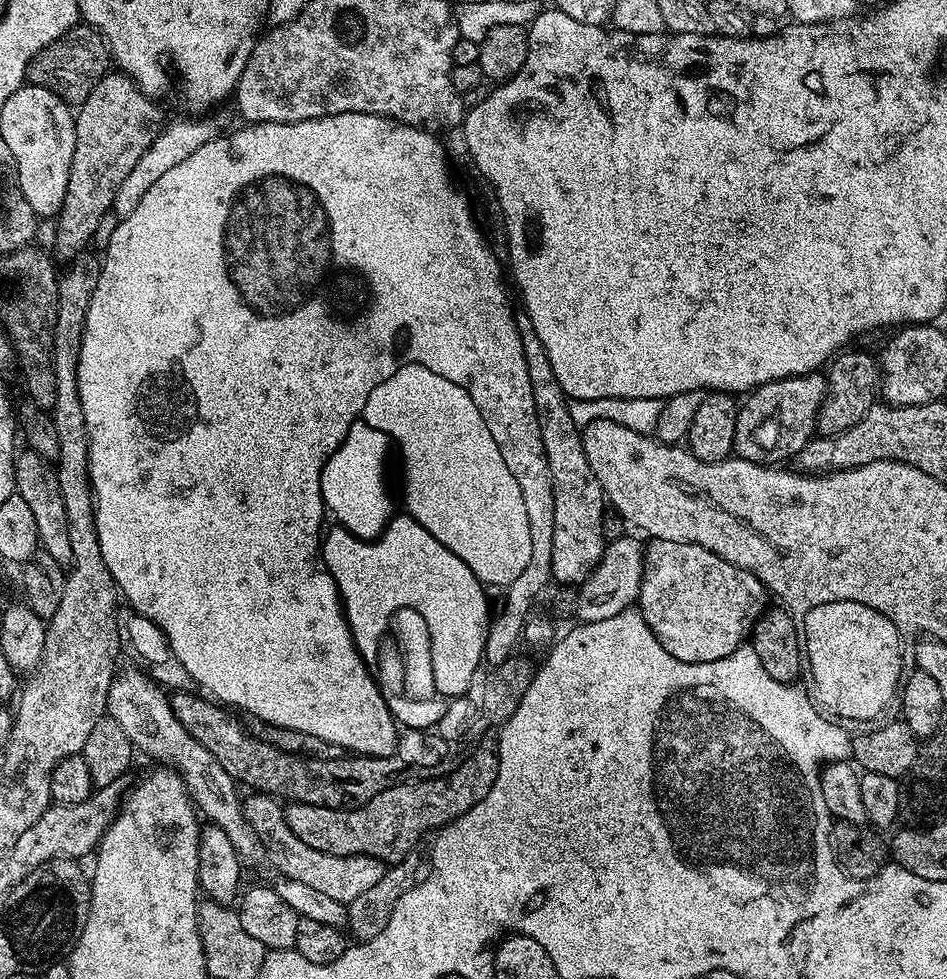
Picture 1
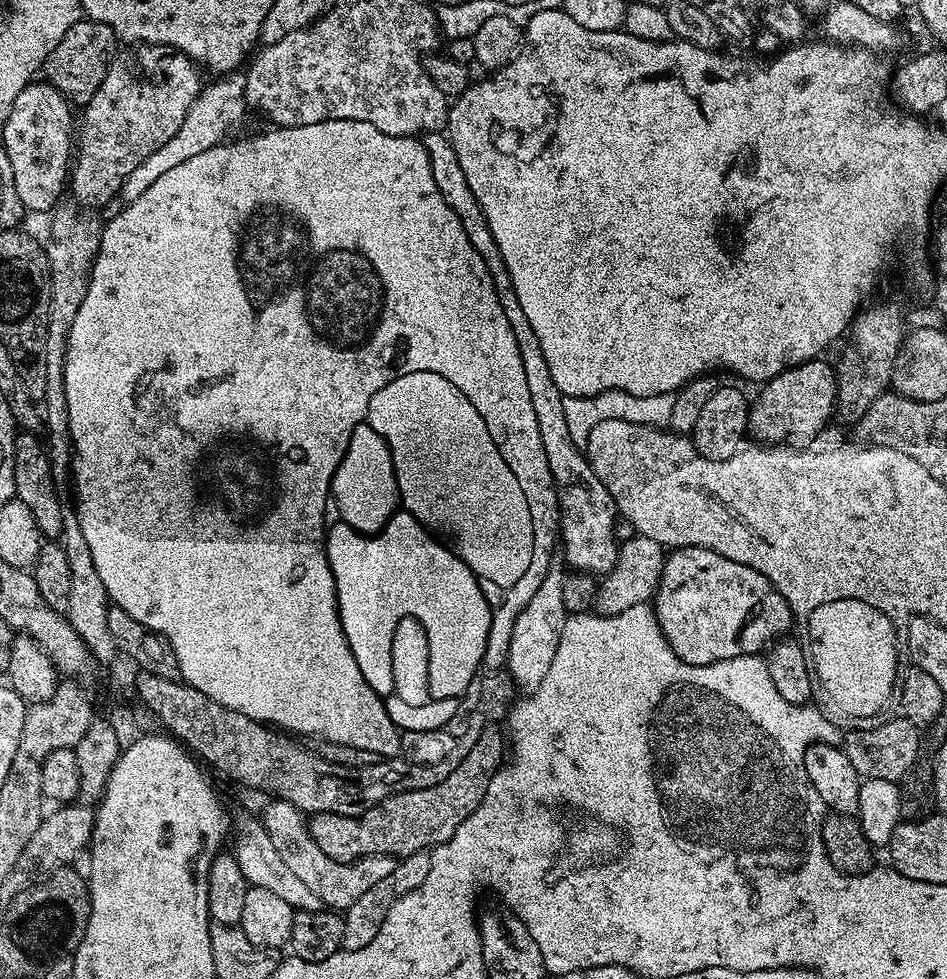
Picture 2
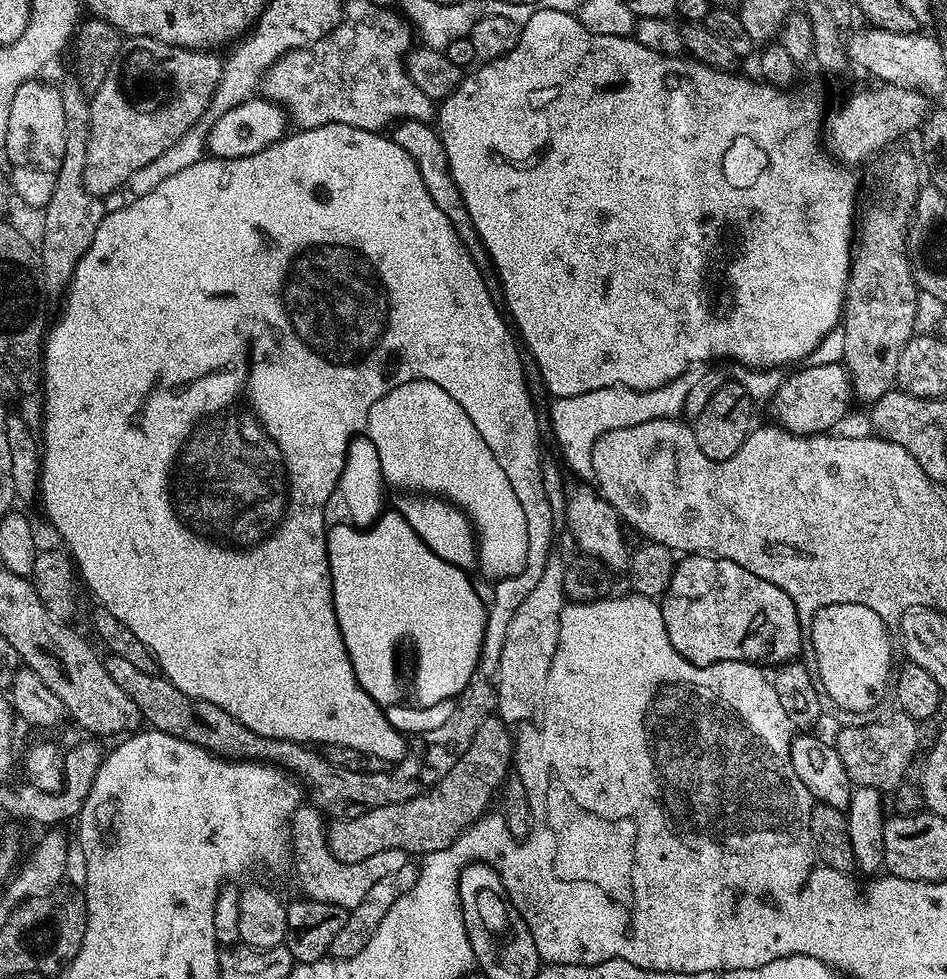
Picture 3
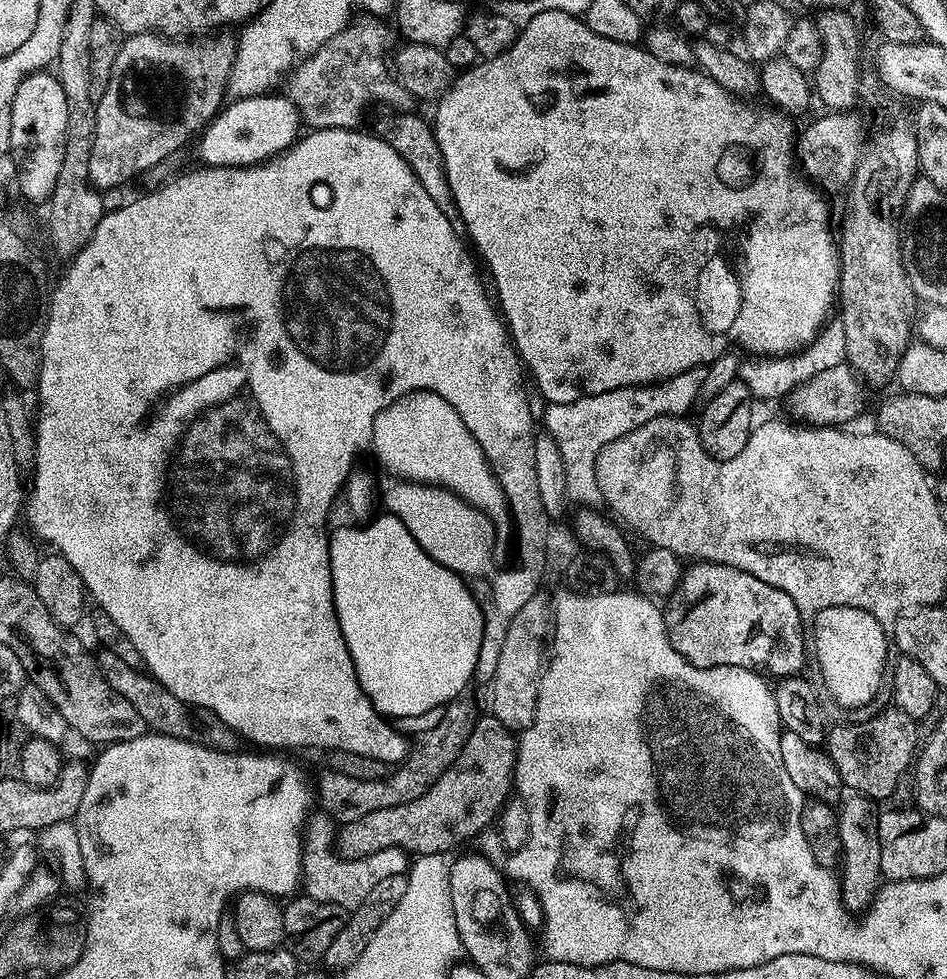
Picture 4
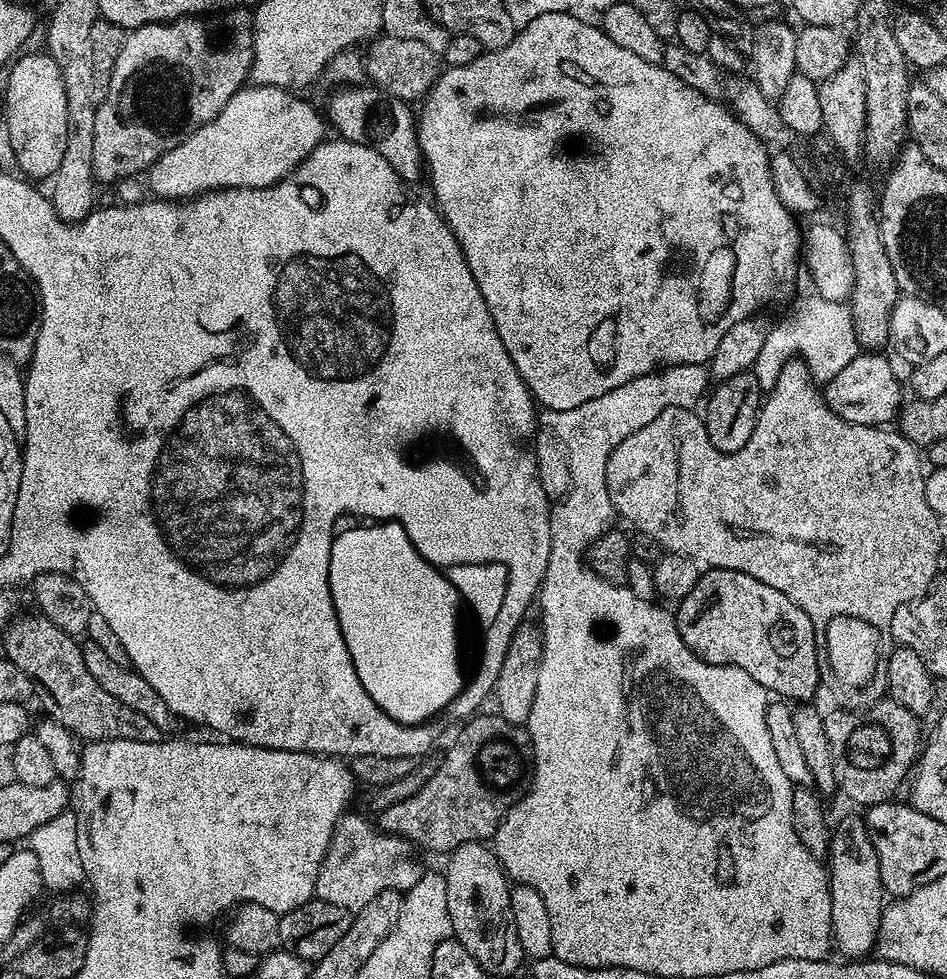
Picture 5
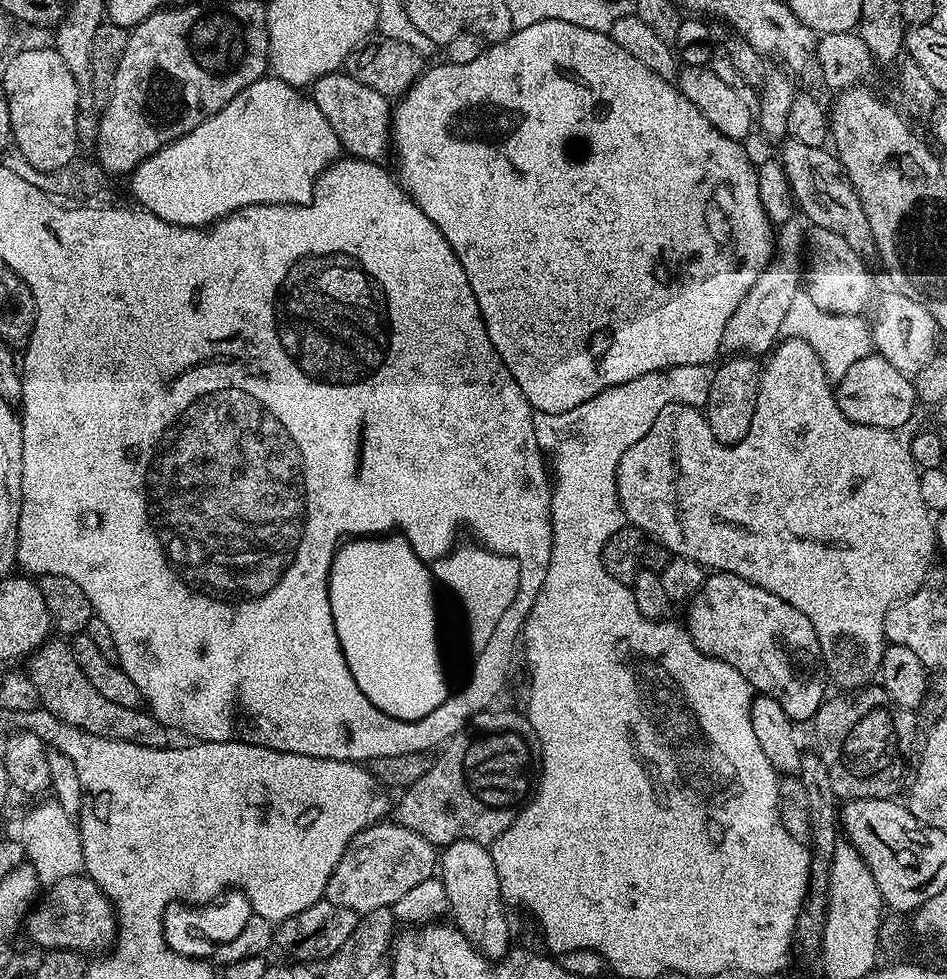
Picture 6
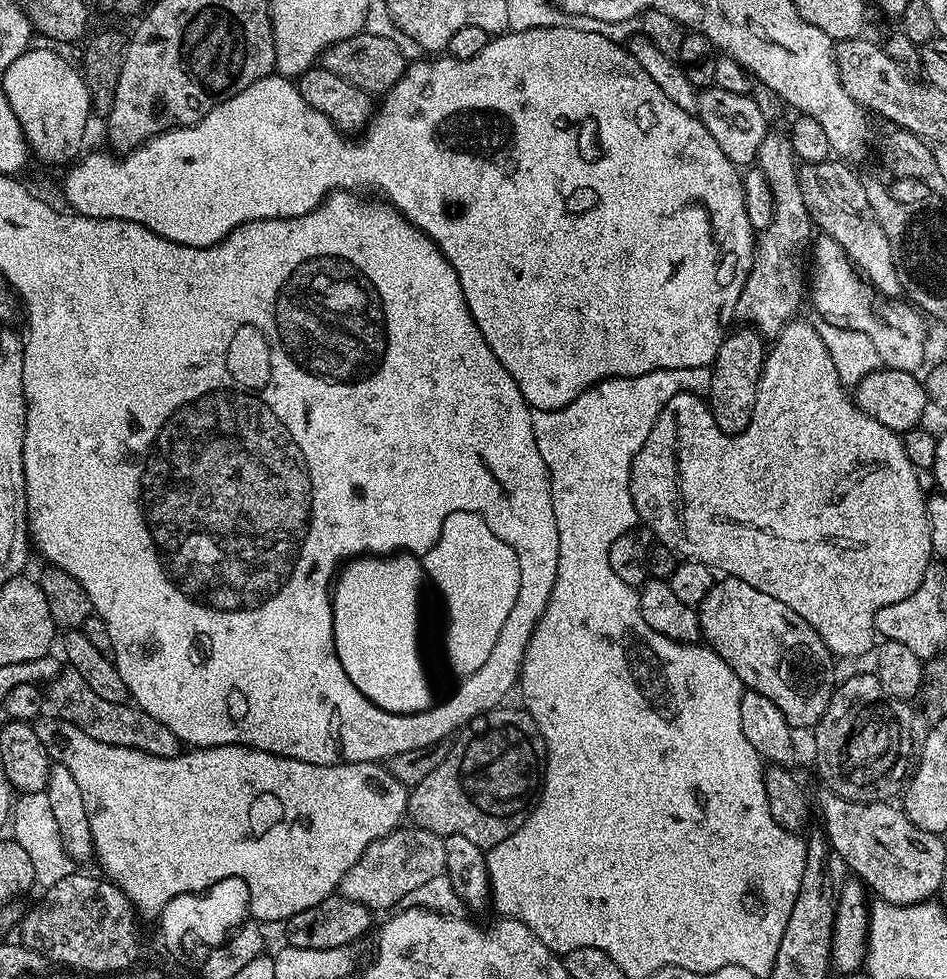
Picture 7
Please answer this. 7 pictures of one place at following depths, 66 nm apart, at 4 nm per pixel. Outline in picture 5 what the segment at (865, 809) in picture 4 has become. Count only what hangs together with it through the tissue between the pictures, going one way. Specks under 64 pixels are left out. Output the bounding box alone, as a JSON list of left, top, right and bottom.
[827,815,886,958]

